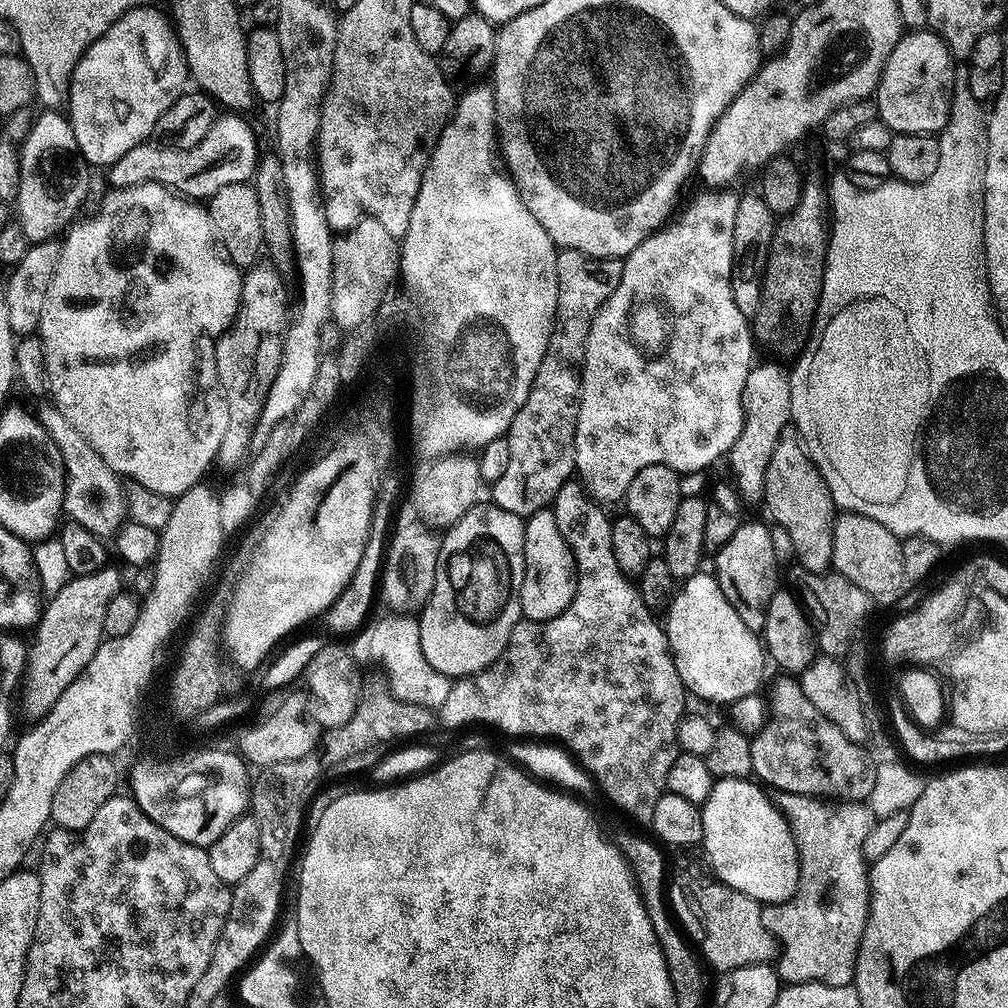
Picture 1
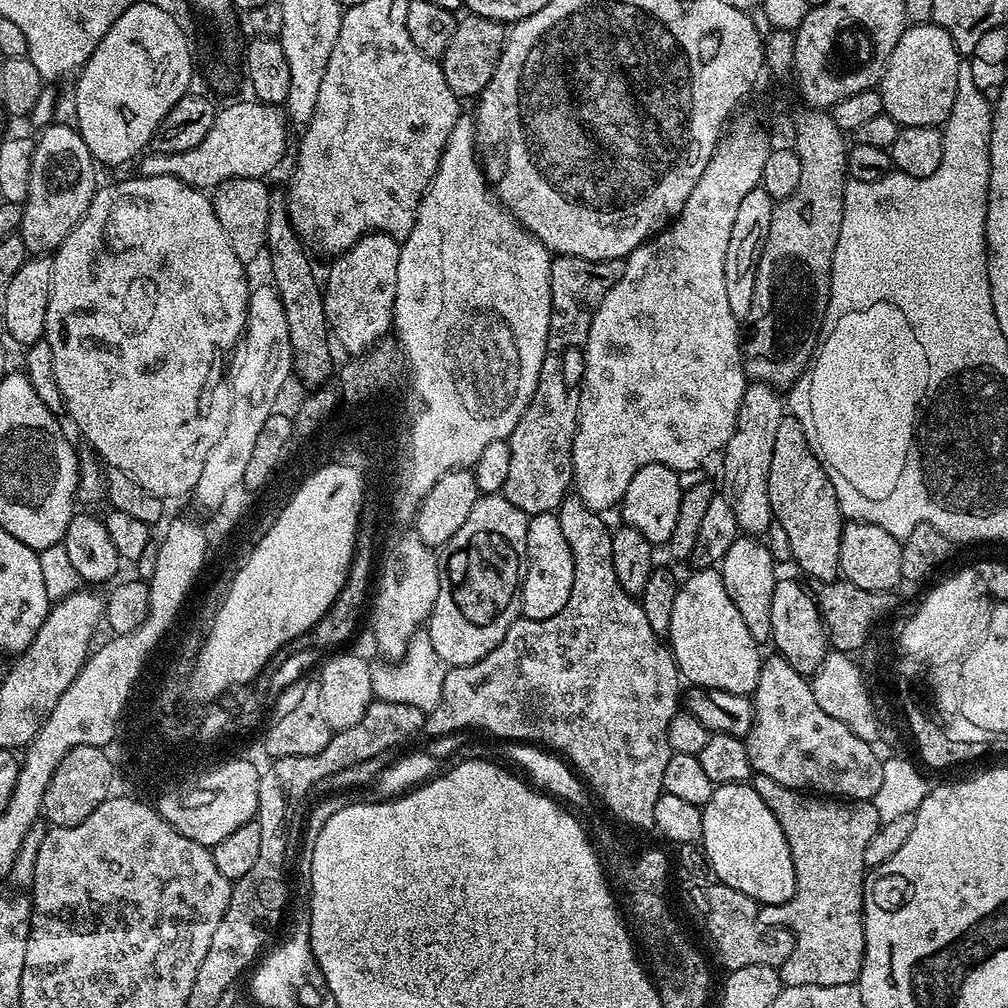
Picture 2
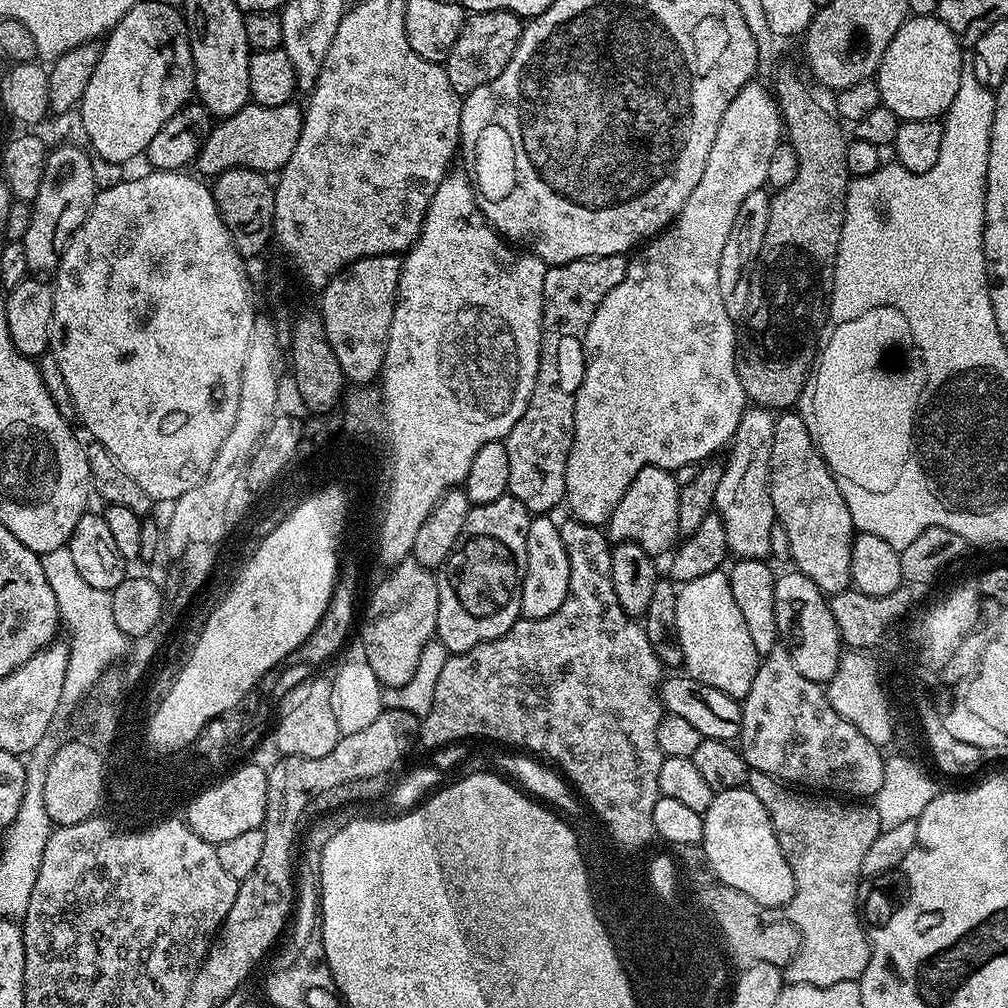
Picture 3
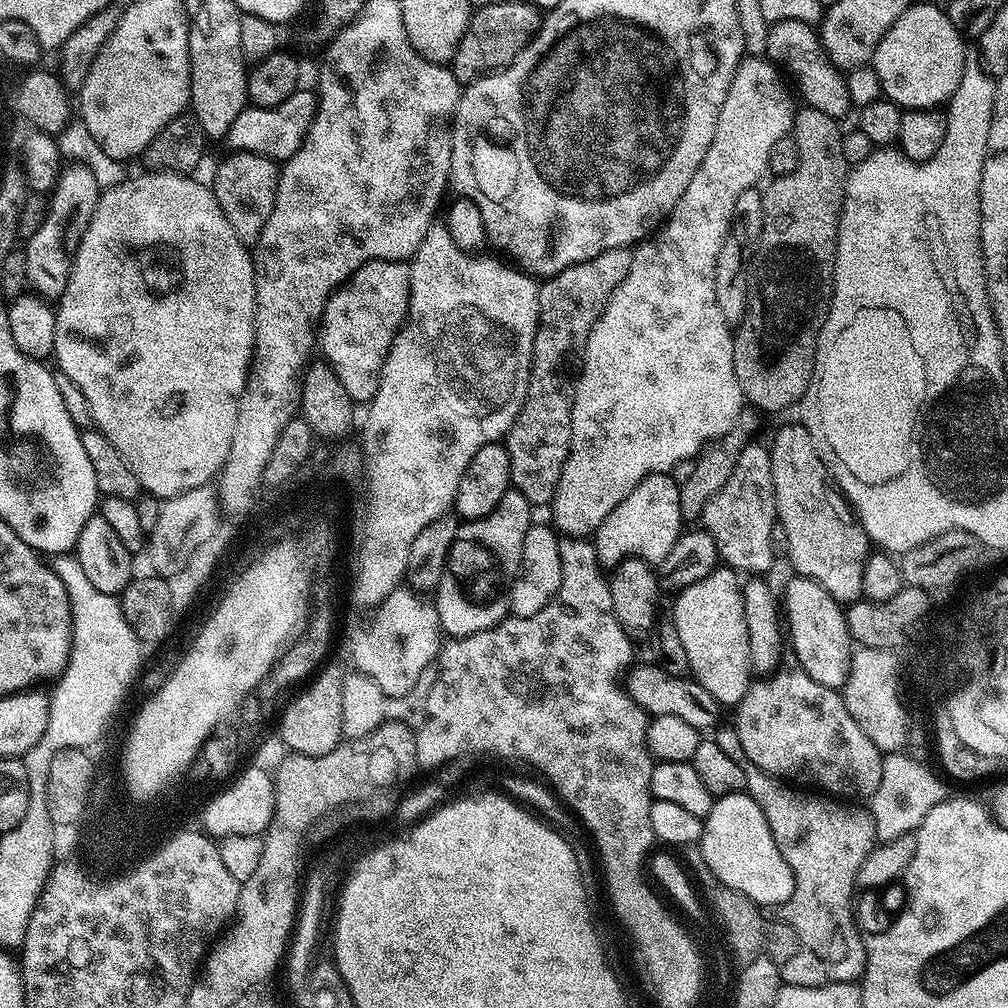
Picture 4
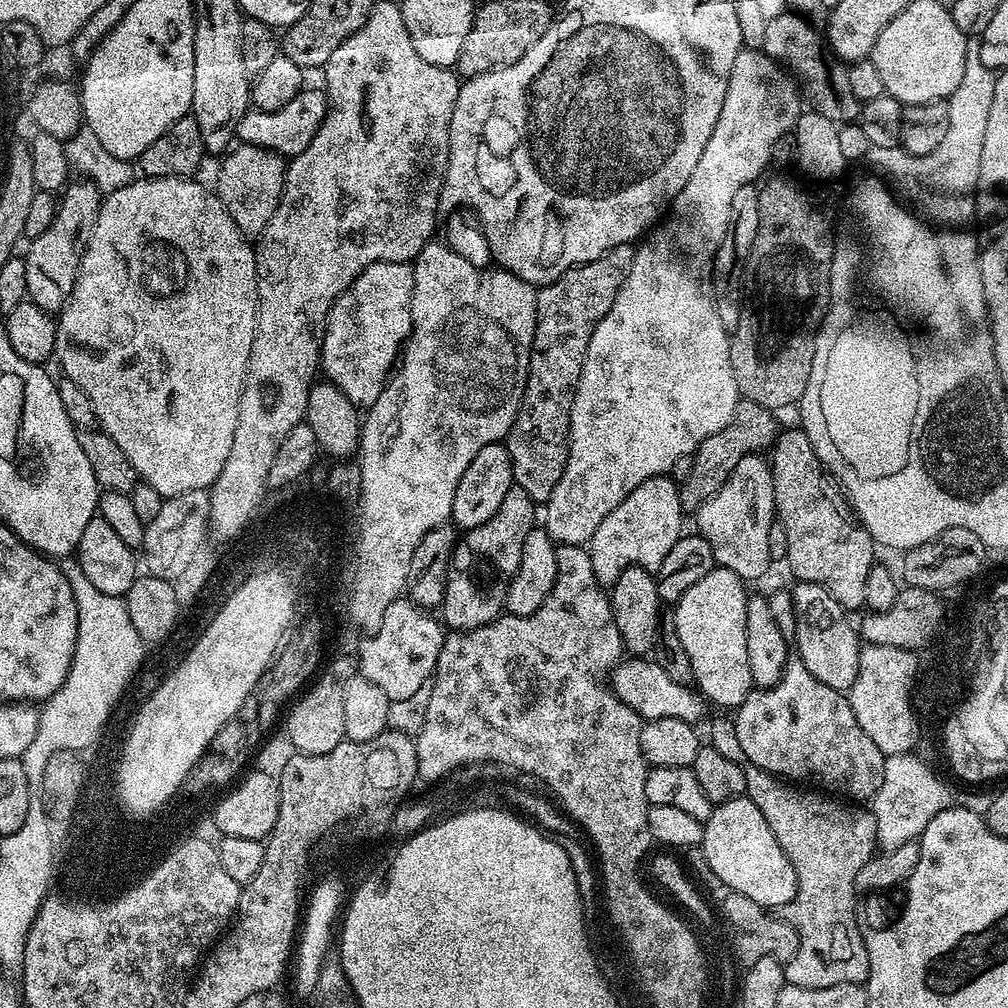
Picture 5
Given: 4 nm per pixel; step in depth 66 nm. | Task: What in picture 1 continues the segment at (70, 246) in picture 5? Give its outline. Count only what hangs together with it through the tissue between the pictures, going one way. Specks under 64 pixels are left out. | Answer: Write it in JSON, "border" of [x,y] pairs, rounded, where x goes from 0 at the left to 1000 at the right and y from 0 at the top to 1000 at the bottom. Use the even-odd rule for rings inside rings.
{"border":[[[44,109],[41,112],[33,121],[24,144],[21,142],[18,147],[20,180],[14,199],[15,213],[16,210],[20,213],[20,227],[32,242],[56,238],[80,213],[79,205],[87,194],[89,171],[88,163],[77,149],[77,137],[73,137],[66,114],[60,109]]]}

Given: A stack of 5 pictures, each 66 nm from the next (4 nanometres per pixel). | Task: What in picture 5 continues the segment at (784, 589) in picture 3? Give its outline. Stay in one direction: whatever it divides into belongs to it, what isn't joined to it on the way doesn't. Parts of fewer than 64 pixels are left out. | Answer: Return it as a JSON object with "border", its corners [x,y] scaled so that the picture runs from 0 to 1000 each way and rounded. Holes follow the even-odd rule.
{"border":[[[799,575],[787,578],[784,586],[788,597],[790,630],[788,647],[794,656],[819,681],[840,688],[851,673],[855,632],[850,620],[841,616],[842,608],[815,581]]]}

